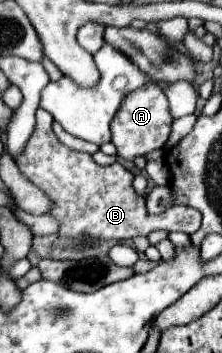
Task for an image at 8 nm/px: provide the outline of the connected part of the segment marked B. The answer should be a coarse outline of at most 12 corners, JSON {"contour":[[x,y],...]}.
{"contour":[[53,117],[37,127],[21,173],[55,203],[59,235],[133,239],[155,229],[193,235],[201,213],[149,215],[121,163],[65,147]]}

